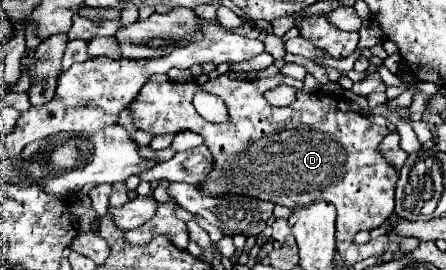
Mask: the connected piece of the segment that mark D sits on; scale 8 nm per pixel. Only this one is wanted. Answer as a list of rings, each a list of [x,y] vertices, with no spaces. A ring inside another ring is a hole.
[[[218,75],[216,79],[208,79],[206,83],[196,81],[164,81],[154,83],[148,81],[144,89],[136,95],[136,101],[128,105],[132,115],[132,125],[140,131],[152,135],[180,133],[180,131],[196,131],[204,137],[206,147],[214,157],[212,173],[208,173],[208,181],[204,185],[196,185],[204,195],[248,195],[262,201],[270,201],[274,205],[286,205],[290,209],[300,209],[300,205],[312,205],[312,201],[328,201],[336,207],[336,239],[352,241],[358,231],[372,231],[380,227],[394,213],[394,185],[398,181],[398,171],[390,165],[382,153],[380,143],[388,135],[388,129],[382,125],[374,125],[368,117],[358,115],[350,109],[350,103],[340,95],[326,95],[322,91],[306,93],[302,89],[302,81],[292,77],[276,75],[268,79],[230,79],[228,75]],[[278,85],[290,85],[296,89],[296,101],[286,107],[268,105],[264,93]],[[196,91],[208,91],[218,95],[228,107],[226,123],[210,123],[202,119],[194,105],[192,97]]]

